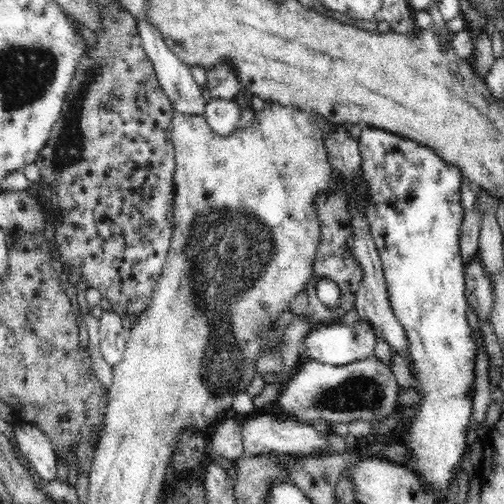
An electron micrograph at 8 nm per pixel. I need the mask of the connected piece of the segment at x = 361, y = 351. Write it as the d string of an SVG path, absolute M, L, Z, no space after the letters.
M359 320L354 324L344 324L339 321L322 323L312 328L308 336L302 340L300 356L312 358L312 361L318 361L323 365L344 366L368 356L375 356L376 342L376 333L367 322Z

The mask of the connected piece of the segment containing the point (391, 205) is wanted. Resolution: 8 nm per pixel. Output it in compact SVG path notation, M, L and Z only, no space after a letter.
M364 126L357 141L361 169L368 188L367 219L380 253L393 313L406 334L407 364L412 367L416 380L422 386L422 402L418 404L418 414L404 438L404 444L408 450L412 450L412 458L402 466L406 466L412 474L419 474L426 490L428 487L425 482L432 482L432 486L440 492L442 502L446 502L452 468L460 468L460 460L468 448L464 436L470 426L472 412L468 390L475 386L474 366L478 354L476 337L468 326L466 315L465 266L460 253L460 232L464 218L460 189L464 176L457 166L442 160L427 146L384 129Z

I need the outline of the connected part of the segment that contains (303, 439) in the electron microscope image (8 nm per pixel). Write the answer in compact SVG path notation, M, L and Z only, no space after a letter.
M253 413L249 415L241 427L241 436L244 446L244 457L259 456L263 453L278 453L296 457L330 456L328 436L324 436L308 422L290 421L288 417L274 417L272 414Z

